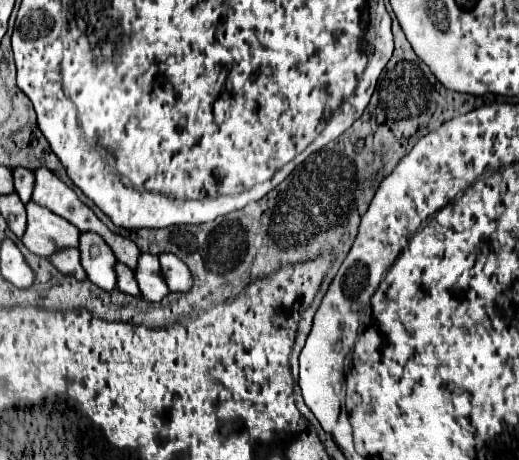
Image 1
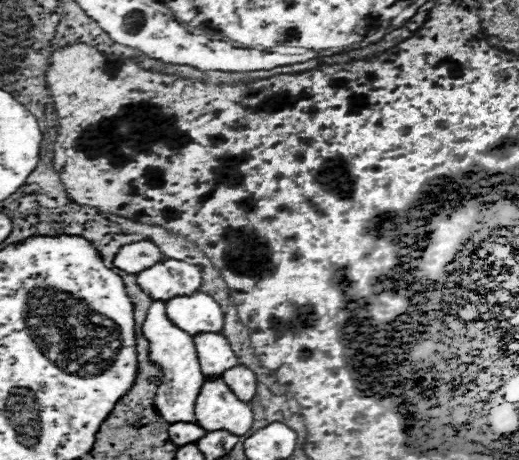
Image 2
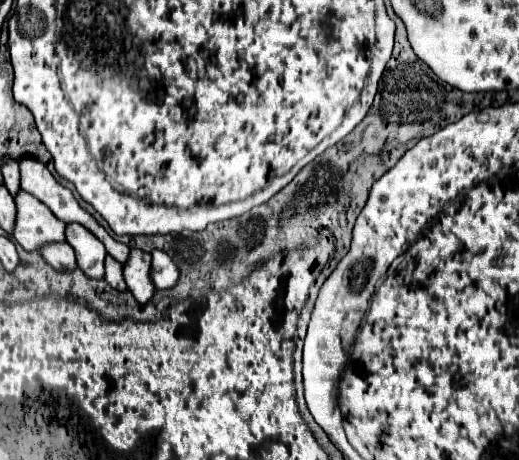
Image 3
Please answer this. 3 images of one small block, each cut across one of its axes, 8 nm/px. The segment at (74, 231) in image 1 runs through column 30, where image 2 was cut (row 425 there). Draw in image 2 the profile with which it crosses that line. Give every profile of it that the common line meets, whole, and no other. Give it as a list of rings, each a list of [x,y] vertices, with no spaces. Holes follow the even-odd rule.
[[[204,380],[202,386],[202,394],[198,396],[196,402],[196,418],[200,422],[200,426],[206,432],[214,432],[214,430],[228,430],[234,436],[244,436],[250,428],[252,428],[252,410],[248,404],[244,404],[242,400],[238,400],[230,388],[224,384],[224,380]]]

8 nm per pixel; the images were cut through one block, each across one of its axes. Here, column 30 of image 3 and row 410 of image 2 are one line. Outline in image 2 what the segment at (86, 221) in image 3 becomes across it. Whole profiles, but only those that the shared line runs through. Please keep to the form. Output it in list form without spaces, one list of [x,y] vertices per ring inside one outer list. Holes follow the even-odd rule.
[[[154,300],[148,310],[146,322],[142,324],[142,334],[150,342],[150,358],[156,364],[160,364],[164,370],[162,384],[158,386],[158,394],[156,394],[156,410],[164,416],[168,424],[174,424],[174,422],[198,424],[196,414],[194,414],[194,404],[204,384],[204,374],[200,372],[200,362],[198,362],[194,340],[168,320],[166,306],[164,302],[158,302],[158,300]]]

